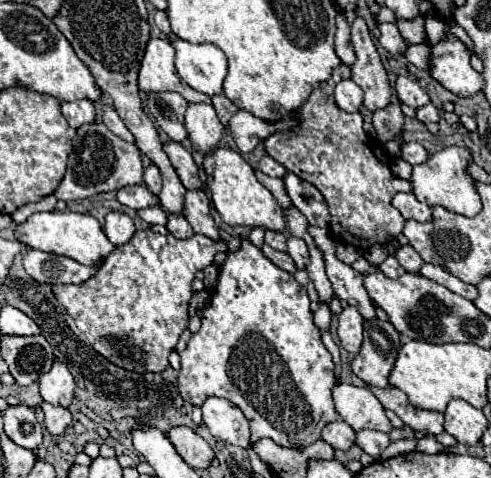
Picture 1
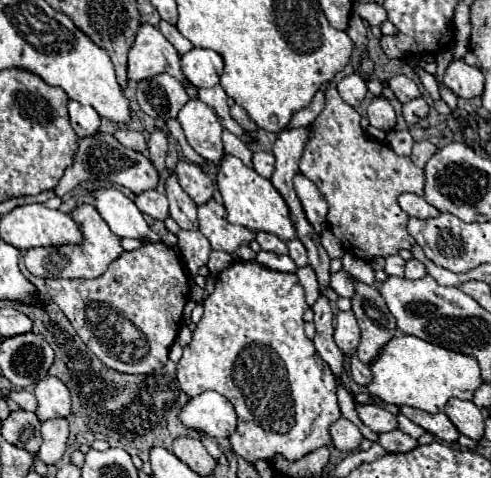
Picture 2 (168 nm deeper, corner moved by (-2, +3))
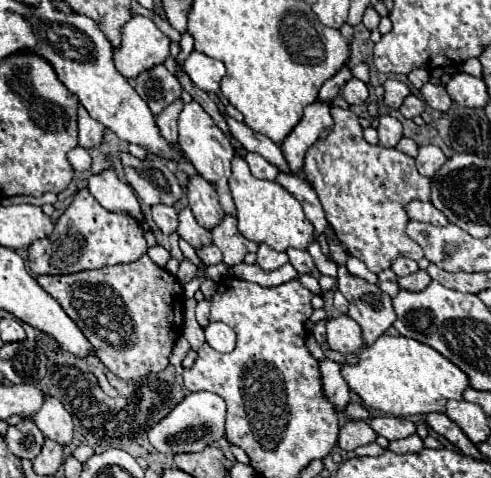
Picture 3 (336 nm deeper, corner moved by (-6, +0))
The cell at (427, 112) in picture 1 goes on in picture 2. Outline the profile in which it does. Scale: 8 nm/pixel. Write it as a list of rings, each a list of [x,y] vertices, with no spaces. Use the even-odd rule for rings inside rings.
[[[416,97],[416,99],[402,105],[402,115],[408,125],[414,125],[414,123],[418,123],[418,119],[428,115],[428,109],[430,109],[428,103],[422,97]]]

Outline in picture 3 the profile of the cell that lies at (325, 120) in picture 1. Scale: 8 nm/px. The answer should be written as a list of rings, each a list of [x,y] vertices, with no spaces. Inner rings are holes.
[[[330,106],[330,112],[334,118],[334,130],[328,134],[328,138],[318,140],[306,152],[302,174],[318,192],[318,198],[326,212],[326,220],[332,226],[336,238],[350,256],[362,260],[368,266],[368,270],[372,270],[374,274],[378,274],[384,268],[390,268],[392,262],[400,256],[412,260],[424,258],[424,250],[406,234],[406,224],[408,224],[406,204],[412,200],[422,200],[422,202],[430,200],[430,178],[416,172],[416,164],[412,156],[396,148],[368,144],[362,136],[362,126],[358,122],[358,116],[350,108],[344,110],[338,106]]]

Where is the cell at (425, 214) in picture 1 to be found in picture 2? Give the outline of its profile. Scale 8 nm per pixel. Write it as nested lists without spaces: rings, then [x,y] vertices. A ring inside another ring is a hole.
[[[404,193],[398,199],[400,207],[410,215],[410,217],[418,217],[418,219],[430,219],[430,217],[438,217],[440,211],[436,207],[432,207],[430,203],[426,203],[424,197],[420,195],[412,195],[412,193]]]

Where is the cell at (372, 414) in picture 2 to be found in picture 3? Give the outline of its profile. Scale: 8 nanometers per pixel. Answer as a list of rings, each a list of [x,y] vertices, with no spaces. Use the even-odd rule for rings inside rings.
[[[376,416],[370,420],[370,428],[388,440],[400,440],[416,432],[416,426],[412,422],[396,416]]]

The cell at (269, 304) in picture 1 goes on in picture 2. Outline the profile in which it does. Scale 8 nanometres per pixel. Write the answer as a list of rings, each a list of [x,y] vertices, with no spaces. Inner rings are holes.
[[[252,261],[234,263],[218,275],[214,291],[202,305],[204,315],[192,331],[192,343],[184,347],[184,355],[178,361],[178,383],[188,397],[214,389],[234,405],[238,427],[228,437],[232,449],[246,461],[272,461],[278,453],[288,461],[298,461],[306,453],[330,445],[328,429],[340,419],[336,381],[304,335],[302,315],[308,305],[298,277],[270,271]]]

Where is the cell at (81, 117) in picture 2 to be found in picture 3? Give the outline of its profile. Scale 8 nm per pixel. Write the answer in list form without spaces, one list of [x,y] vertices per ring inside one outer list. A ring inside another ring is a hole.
[[[78,106],[78,132],[80,132],[80,146],[82,148],[92,148],[102,142],[104,126],[90,118],[84,106]]]

